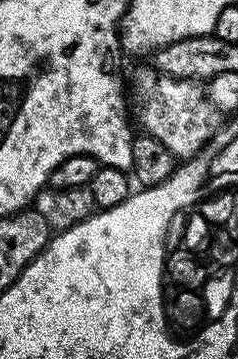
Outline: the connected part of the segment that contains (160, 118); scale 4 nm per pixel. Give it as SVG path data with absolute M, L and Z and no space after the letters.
M155 67L140 68L130 76L130 112L135 123L141 124L143 131L149 136L158 138L166 150L170 150L177 158L187 158L196 155L215 137L222 124L221 113L208 101L205 89L194 80L179 80L173 76L168 76L164 72L156 71Z

